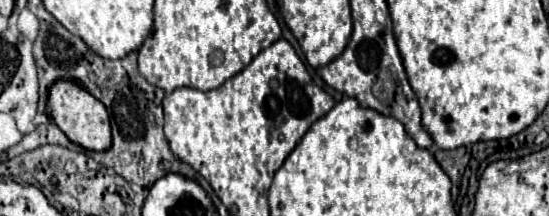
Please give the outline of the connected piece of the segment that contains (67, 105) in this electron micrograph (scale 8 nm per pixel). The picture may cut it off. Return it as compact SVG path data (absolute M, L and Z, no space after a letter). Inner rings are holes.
M57 80L49 88L47 108L49 108L49 114L55 120L55 124L65 132L65 136L71 142L75 142L87 150L105 150L111 146L109 114L105 110L105 106L97 98L93 98L81 84L71 82L71 80Z

